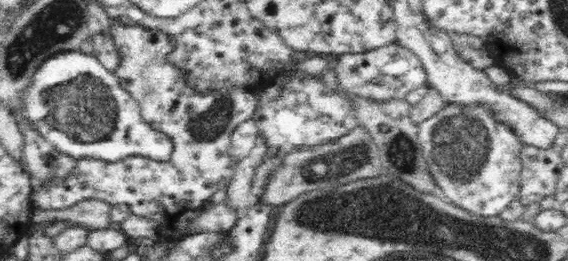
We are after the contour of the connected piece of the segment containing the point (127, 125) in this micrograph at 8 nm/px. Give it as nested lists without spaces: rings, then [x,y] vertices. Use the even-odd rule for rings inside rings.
[[[60,52],[54,58],[46,60],[34,72],[32,86],[24,90],[24,115],[32,119],[38,131],[50,140],[57,149],[75,159],[91,158],[94,161],[118,163],[127,156],[144,155],[154,161],[164,161],[173,151],[172,139],[163,131],[154,130],[148,122],[144,122],[138,102],[122,88],[116,74],[106,70],[96,56],[82,52]]]

